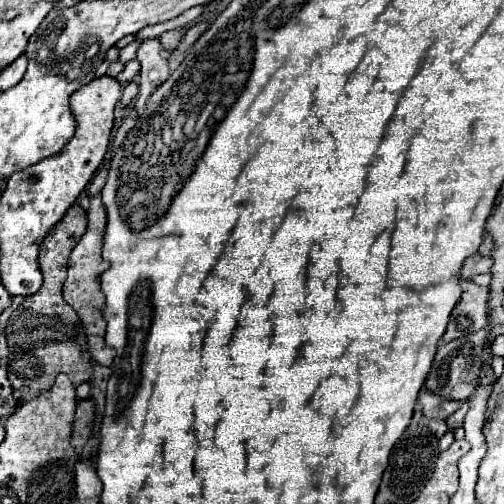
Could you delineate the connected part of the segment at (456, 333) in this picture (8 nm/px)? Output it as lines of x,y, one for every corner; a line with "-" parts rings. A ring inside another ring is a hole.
460,279
462,297
450,315
448,329
442,341
452,341
466,333
476,333
486,327
486,287
478,287
468,279

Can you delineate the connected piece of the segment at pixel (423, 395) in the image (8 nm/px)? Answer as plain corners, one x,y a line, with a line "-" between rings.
422,387
418,399
422,403
422,413
430,419
446,419
448,415
452,415
460,407
460,401
446,399
442,395
434,395
426,387

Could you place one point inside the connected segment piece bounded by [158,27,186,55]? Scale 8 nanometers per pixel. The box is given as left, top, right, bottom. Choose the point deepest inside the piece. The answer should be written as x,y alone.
170,40

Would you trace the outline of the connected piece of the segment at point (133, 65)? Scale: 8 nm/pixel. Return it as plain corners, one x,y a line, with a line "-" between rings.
134,59
134,61
126,63
126,69
124,69
116,79
118,79
120,85
126,85
126,83
130,83
130,81
138,75
138,71
140,71
140,63

